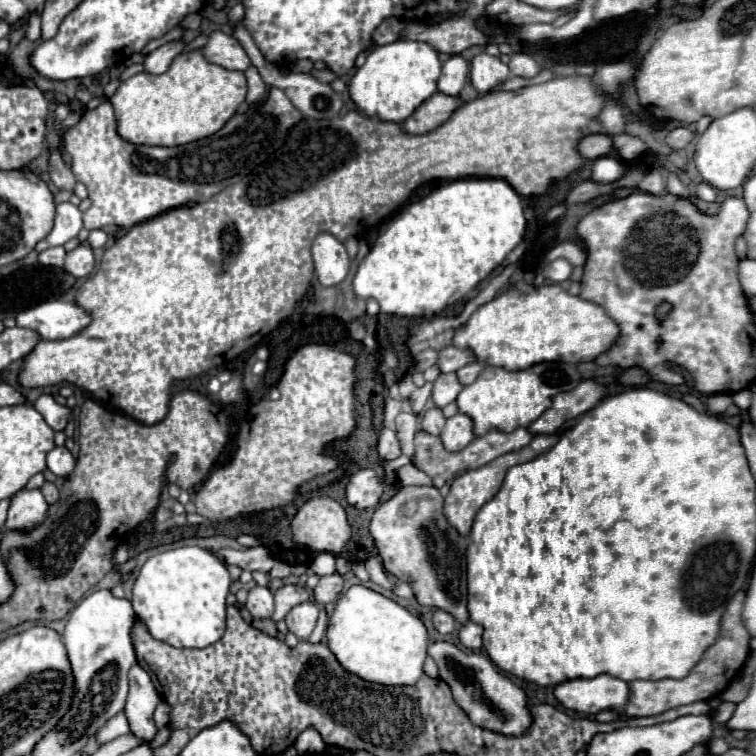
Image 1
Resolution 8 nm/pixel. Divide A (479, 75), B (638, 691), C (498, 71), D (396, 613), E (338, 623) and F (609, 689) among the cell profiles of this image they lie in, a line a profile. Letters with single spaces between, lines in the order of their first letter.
A C
B
D E
F

